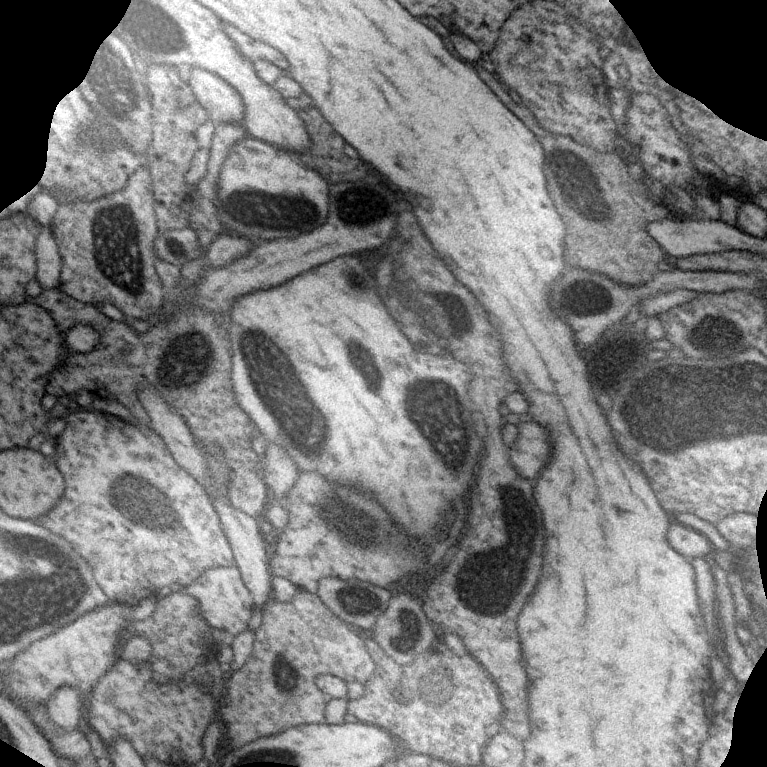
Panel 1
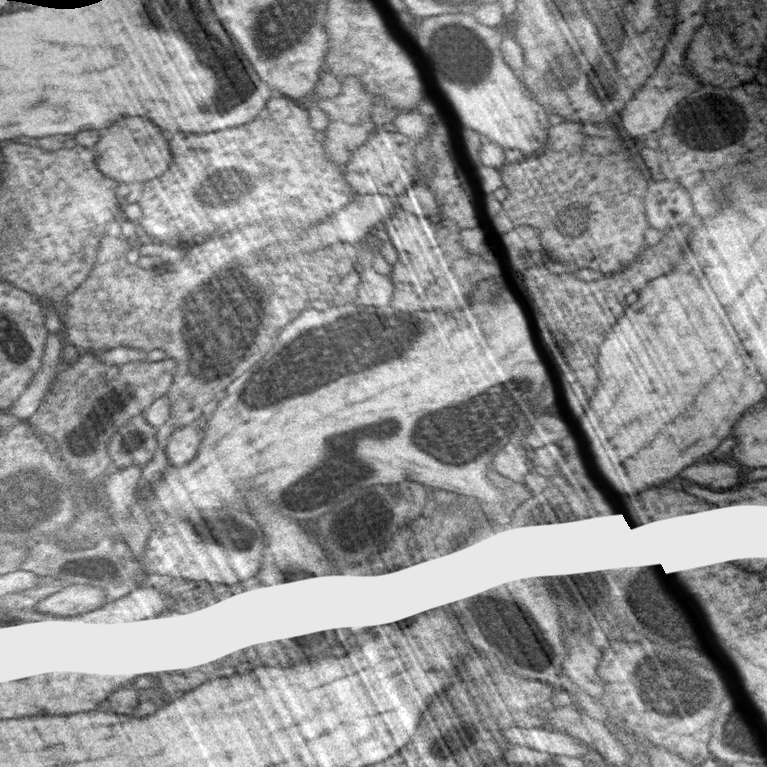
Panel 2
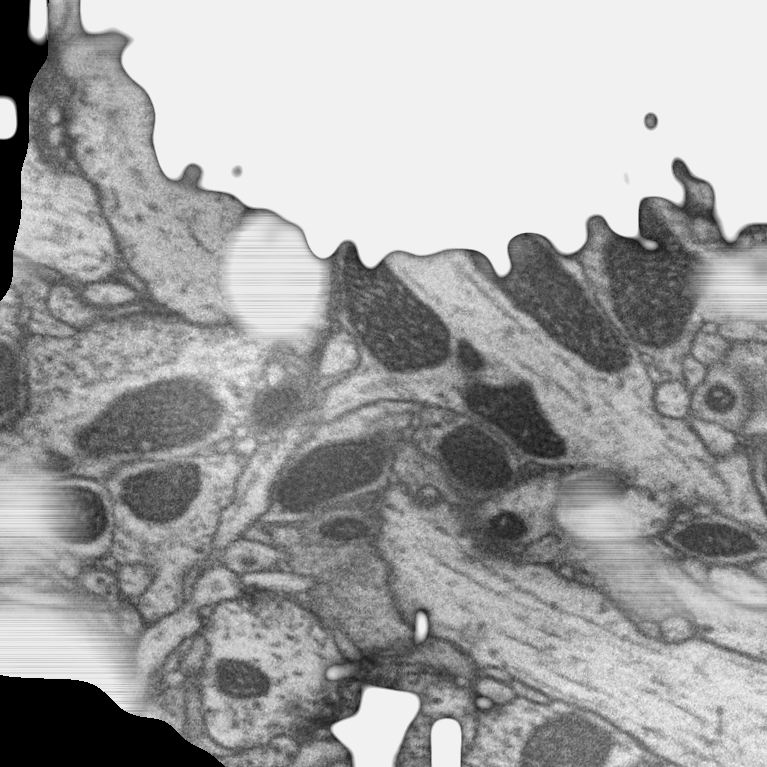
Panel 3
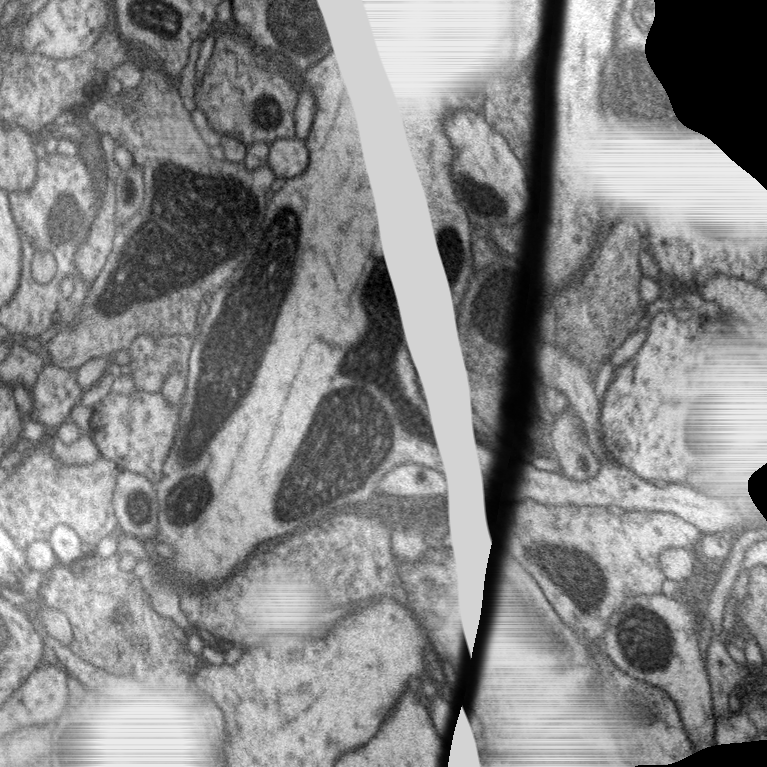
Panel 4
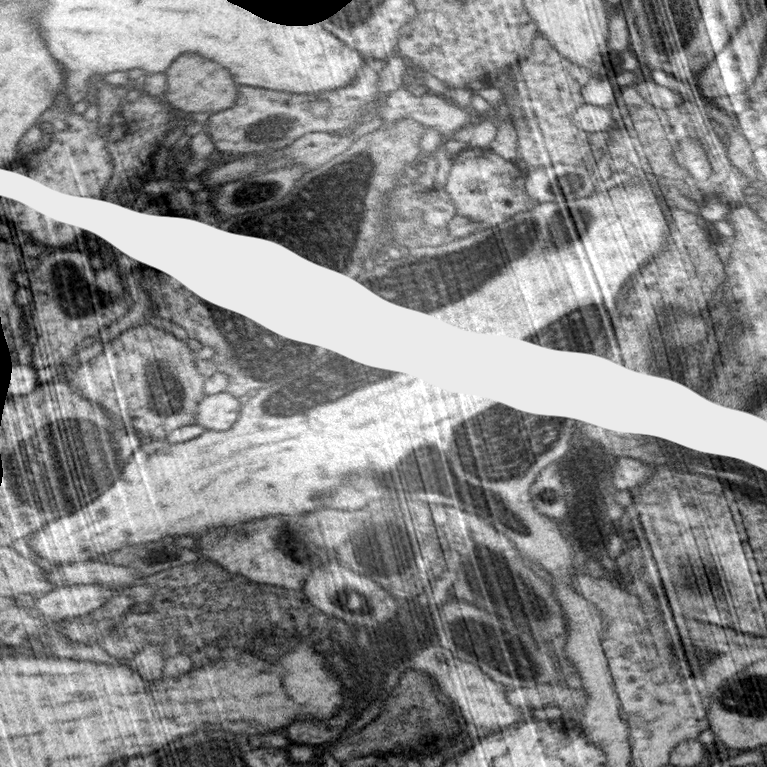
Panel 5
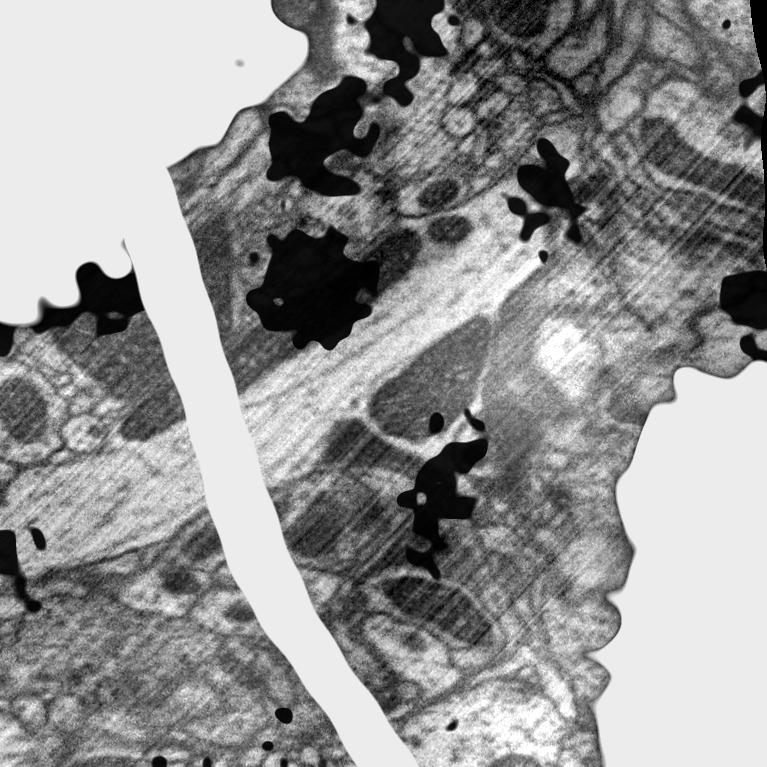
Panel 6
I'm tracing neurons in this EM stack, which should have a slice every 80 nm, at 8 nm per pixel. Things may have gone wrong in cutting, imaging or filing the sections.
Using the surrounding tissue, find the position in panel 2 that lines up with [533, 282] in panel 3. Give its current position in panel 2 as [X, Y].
[348, 347]

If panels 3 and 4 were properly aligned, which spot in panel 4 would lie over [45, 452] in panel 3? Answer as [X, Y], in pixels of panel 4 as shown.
[604, 692]

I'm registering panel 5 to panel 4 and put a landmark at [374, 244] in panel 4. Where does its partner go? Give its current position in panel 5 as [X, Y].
[312, 473]

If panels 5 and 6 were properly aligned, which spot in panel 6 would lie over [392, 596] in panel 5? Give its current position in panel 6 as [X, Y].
[329, 572]

